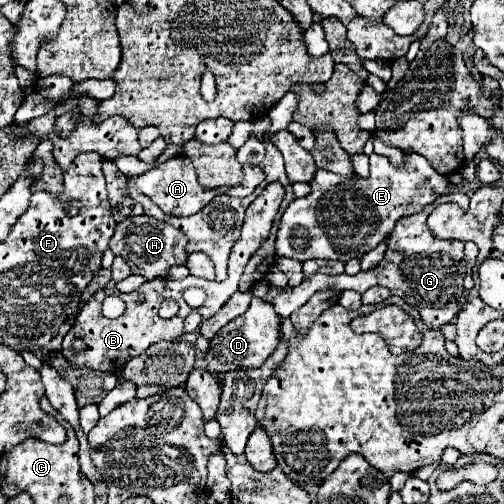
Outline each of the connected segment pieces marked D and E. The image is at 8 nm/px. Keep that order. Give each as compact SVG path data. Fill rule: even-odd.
M254 298L248 306L248 310L230 320L224 328L220 328L214 338L210 340L210 348L206 352L206 370L222 376L230 370L238 370L238 368L258 368L280 344L280 322L282 318L274 312L274 306L262 298Z
M404 152L402 166L394 166L390 158L370 154L370 176L338 176L334 172L316 170L312 192L288 204L278 236L276 254L306 262L310 258L332 258L348 262L354 256L362 258L390 236L394 224L402 216L422 212L422 208L440 198L448 188L448 178L438 174L426 158Z

